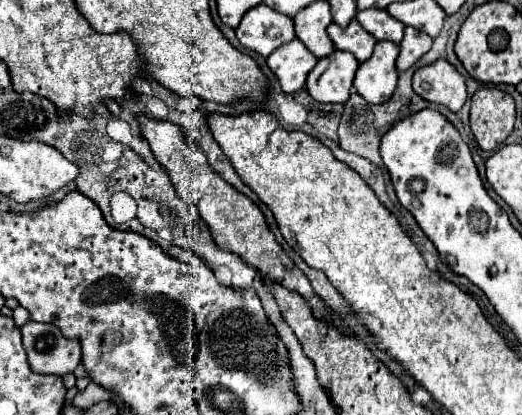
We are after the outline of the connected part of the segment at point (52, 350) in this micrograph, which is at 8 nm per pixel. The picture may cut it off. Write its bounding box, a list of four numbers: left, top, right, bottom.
[20,321,80,377]

